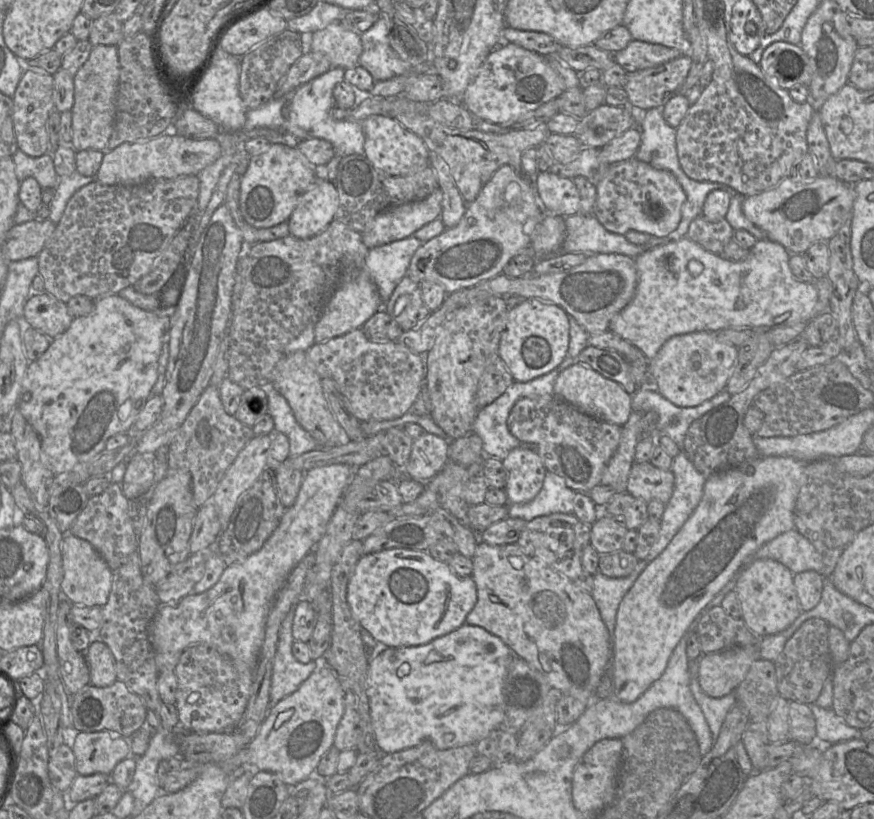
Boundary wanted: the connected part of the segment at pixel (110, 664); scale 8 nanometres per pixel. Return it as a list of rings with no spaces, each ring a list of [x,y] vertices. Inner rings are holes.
[[[93,641],[82,653],[89,667],[90,685],[103,688],[117,680],[115,658],[104,642]]]

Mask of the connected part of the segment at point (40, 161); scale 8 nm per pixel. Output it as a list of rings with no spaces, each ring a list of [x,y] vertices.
[[[18,149],[12,159],[15,164],[15,174],[20,183],[28,177],[33,177],[41,188],[56,190],[60,177],[55,171],[52,154],[31,157]]]

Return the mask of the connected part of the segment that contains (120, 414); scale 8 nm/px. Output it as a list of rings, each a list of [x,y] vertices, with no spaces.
[[[117,294],[95,299],[93,311],[82,317],[74,318],[70,327],[60,336],[51,339],[46,352],[37,360],[29,361],[23,382],[20,400],[17,409],[27,422],[33,427],[40,438],[42,450],[49,463],[49,468],[57,476],[72,471],[78,464],[86,463],[101,454],[105,449],[107,440],[117,433],[128,432],[133,429],[136,418],[151,397],[151,390],[158,377],[158,360],[165,341],[169,344],[170,319],[160,317],[155,312],[143,310],[131,304],[128,300]]]

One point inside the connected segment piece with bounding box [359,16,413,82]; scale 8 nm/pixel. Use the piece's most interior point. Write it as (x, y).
(378, 58)

